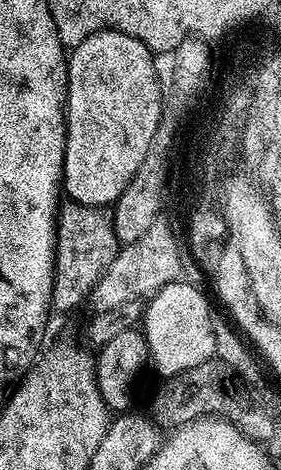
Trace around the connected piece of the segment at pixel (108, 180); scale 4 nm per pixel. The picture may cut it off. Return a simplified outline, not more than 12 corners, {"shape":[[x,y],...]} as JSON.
{"shape":[[115,29],[66,67],[69,200],[113,206],[162,120],[154,56]]}

